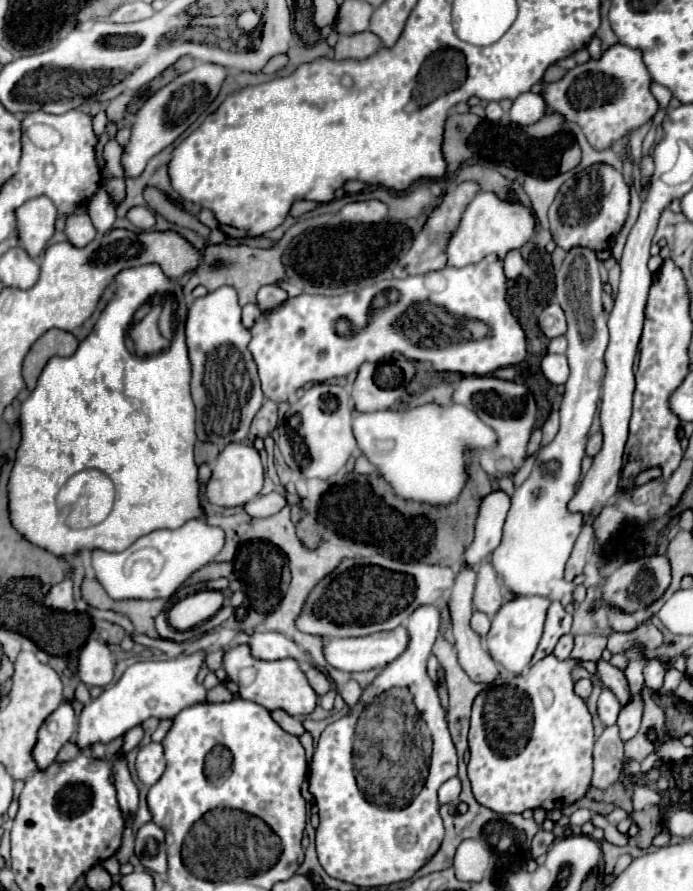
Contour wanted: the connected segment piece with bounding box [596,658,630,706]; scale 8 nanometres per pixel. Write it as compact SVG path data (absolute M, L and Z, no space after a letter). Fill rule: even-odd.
M600 658L596 662L596 668L598 668L598 676L600 676L602 684L606 688L610 688L616 694L616 698L620 700L620 704L624 706L630 700L630 692L628 692L628 682L626 682L622 670L618 670L616 666L612 666L604 658Z

